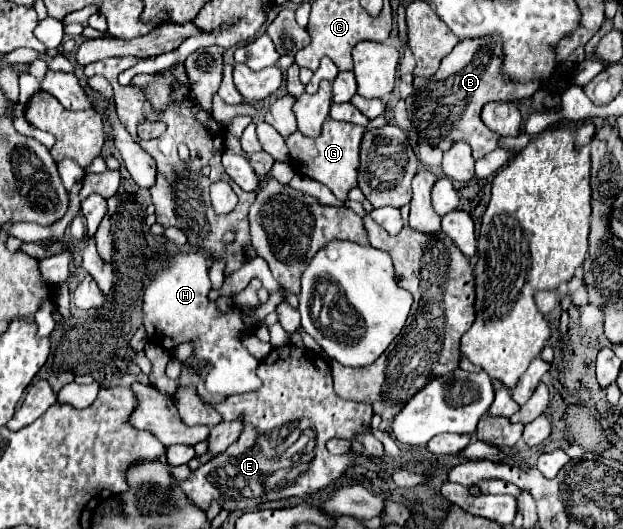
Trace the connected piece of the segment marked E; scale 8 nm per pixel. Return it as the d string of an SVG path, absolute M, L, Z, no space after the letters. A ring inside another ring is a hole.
M294 344L274 348L260 362L258 376L264 382L258 392L228 396L214 404L224 420L238 418L238 414L244 416L242 436L180 484L188 498L202 510L212 500L230 510L248 510L268 500L314 494L340 478L348 464L362 454L352 434L356 430L364 432L362 424L370 422L372 406L338 398L332 386L330 366L320 354ZM328 438L348 438L352 452L344 456L328 454L324 450Z

